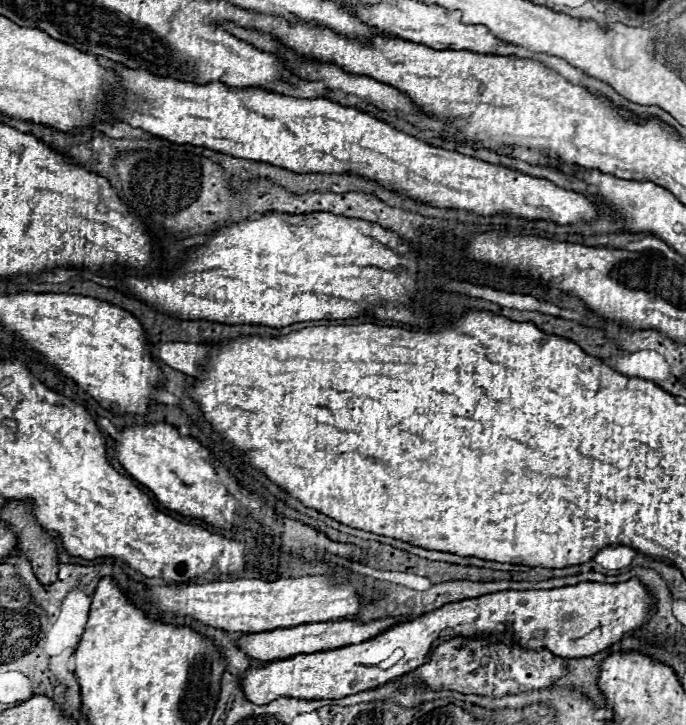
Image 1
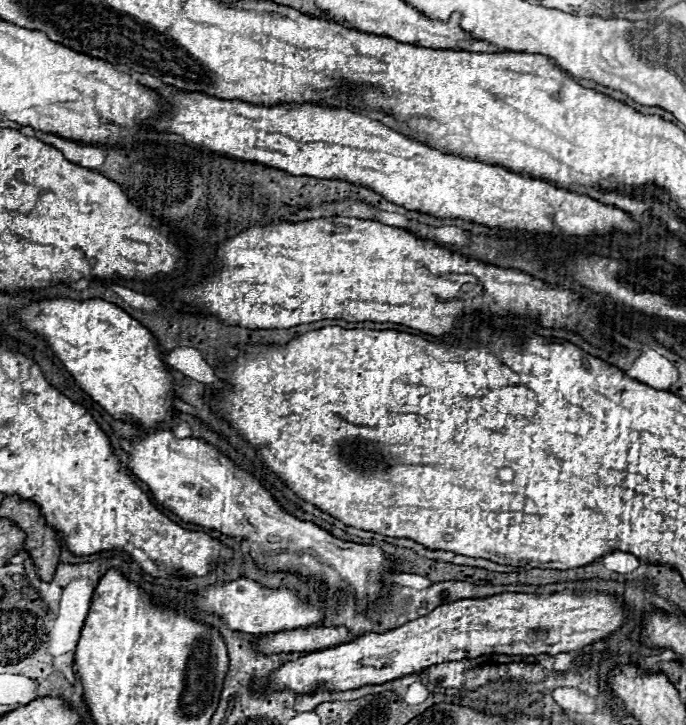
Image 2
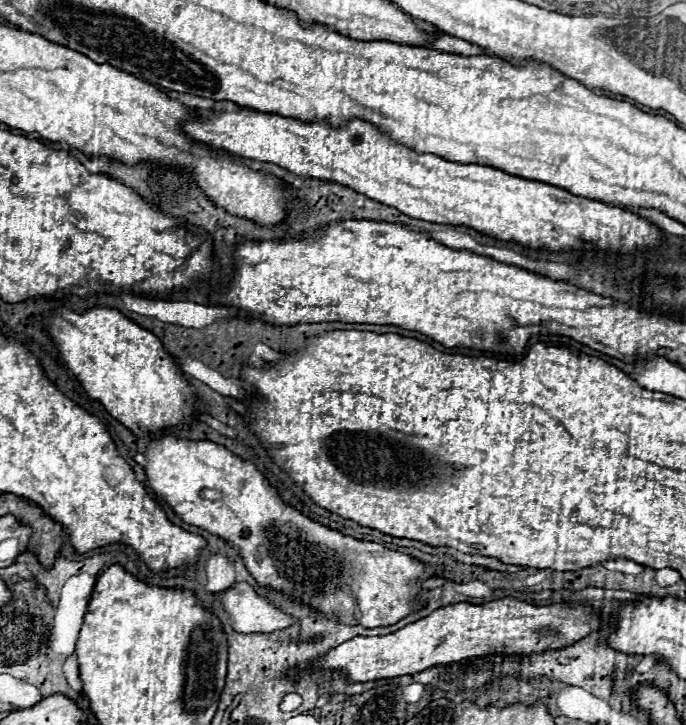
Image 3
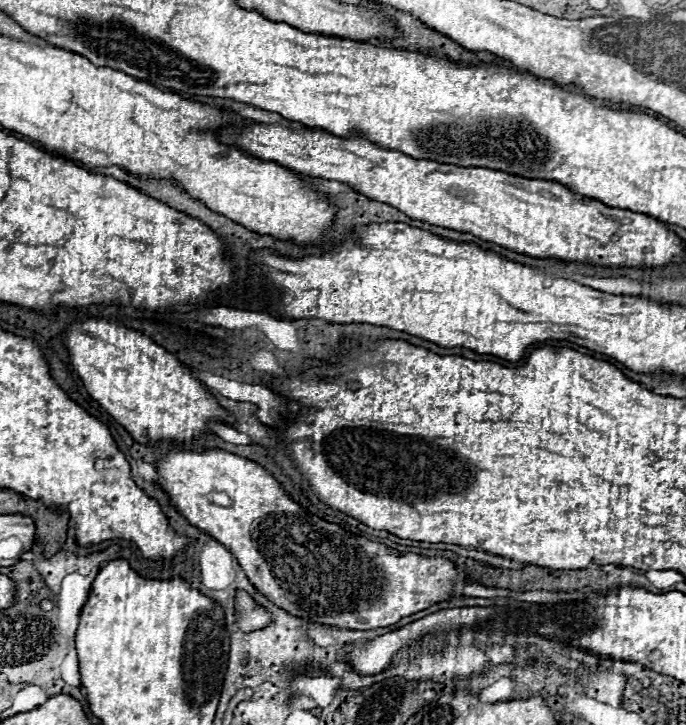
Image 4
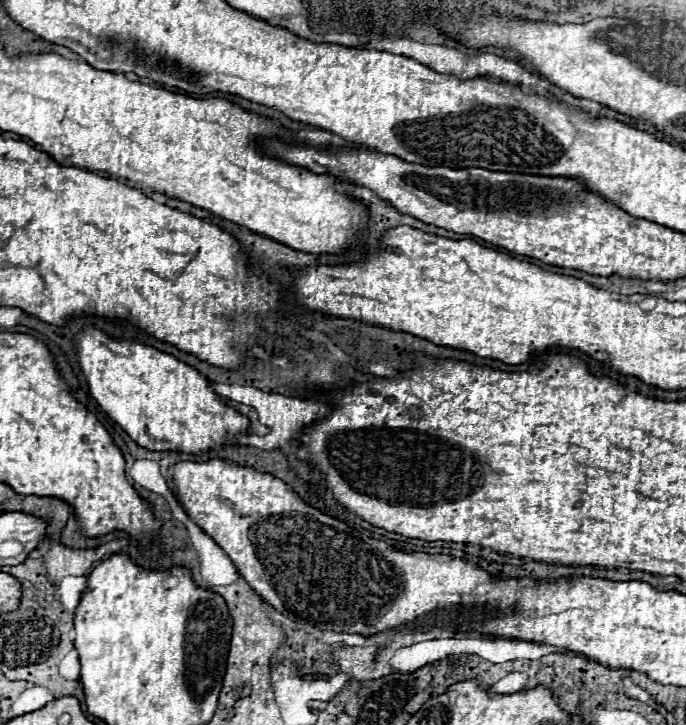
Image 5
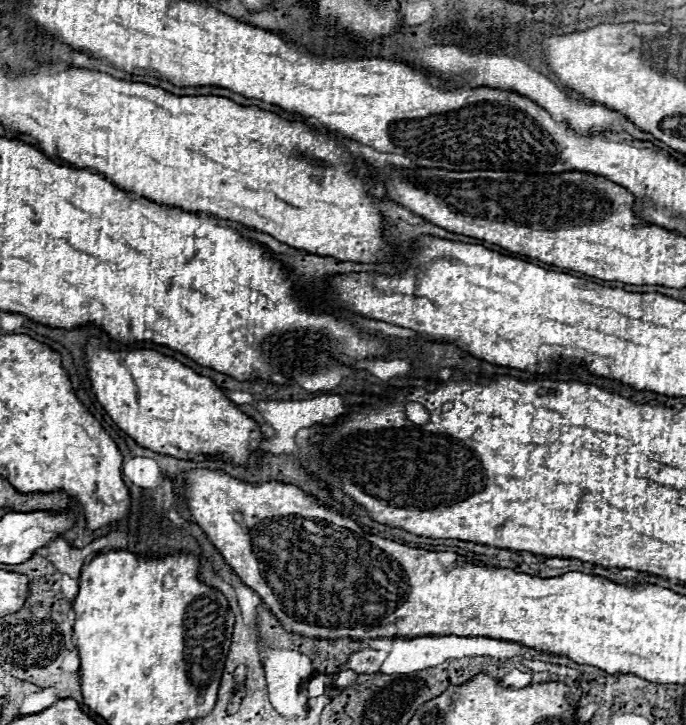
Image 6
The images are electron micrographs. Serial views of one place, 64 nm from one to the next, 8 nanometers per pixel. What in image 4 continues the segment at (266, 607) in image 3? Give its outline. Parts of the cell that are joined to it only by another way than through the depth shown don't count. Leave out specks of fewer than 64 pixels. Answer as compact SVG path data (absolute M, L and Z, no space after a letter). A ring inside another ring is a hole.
M238 592L236 594L236 610L240 612L240 630L250 632L254 628L264 628L270 622L270 614L256 606L256 602L246 594L246 592Z

